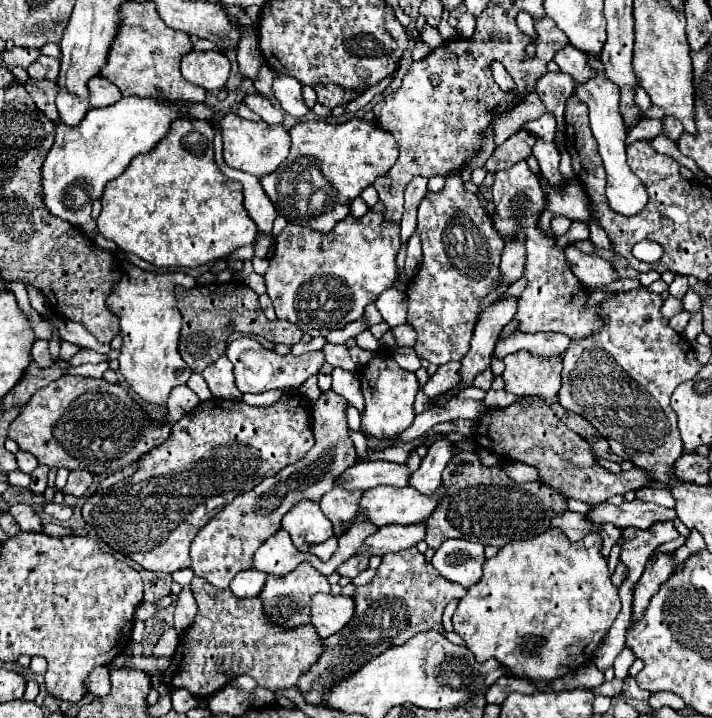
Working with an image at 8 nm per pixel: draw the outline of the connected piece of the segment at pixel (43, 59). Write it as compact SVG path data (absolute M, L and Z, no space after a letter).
M39 56L29 68L29 76L33 80L55 80L59 76L59 60L49 56Z

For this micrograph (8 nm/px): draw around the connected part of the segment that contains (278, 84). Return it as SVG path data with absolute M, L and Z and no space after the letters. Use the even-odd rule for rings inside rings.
M277 74L273 80L273 88L275 88L273 90L275 98L281 102L281 108L287 114L295 118L303 118L309 112L301 96L301 82L297 82L297 78L291 78L287 74Z

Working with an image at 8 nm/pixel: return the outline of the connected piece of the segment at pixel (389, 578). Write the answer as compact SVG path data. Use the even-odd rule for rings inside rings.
M415 546L409 550L399 550L397 554L385 554L375 578L367 586L357 586L353 594L357 606L355 616L341 632L325 638L323 654L311 666L311 670L299 678L297 688L309 690L315 678L321 678L321 682L329 688L333 682L355 672L373 656L379 656L391 646L407 642L417 632L439 630L443 634L441 616L447 602L451 598L463 598L465 592L467 590L463 586L441 578L441 574L437 574L431 562L427 562Z

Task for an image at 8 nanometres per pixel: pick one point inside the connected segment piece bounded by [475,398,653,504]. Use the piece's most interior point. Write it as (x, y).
(527, 431)

